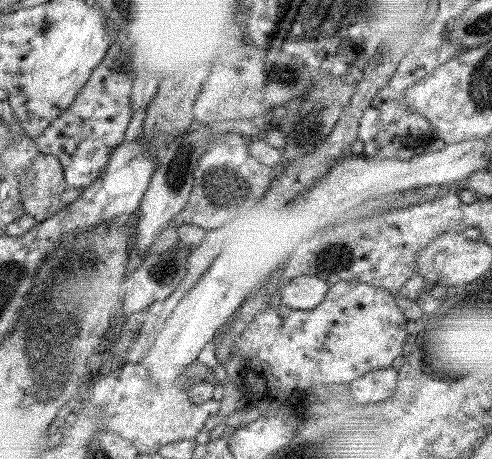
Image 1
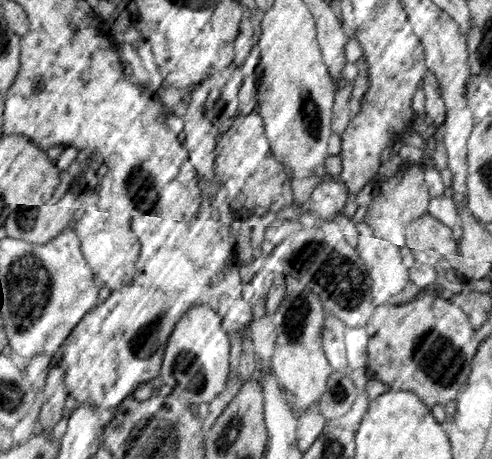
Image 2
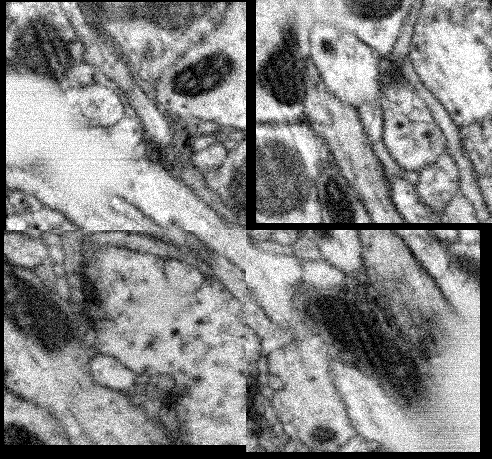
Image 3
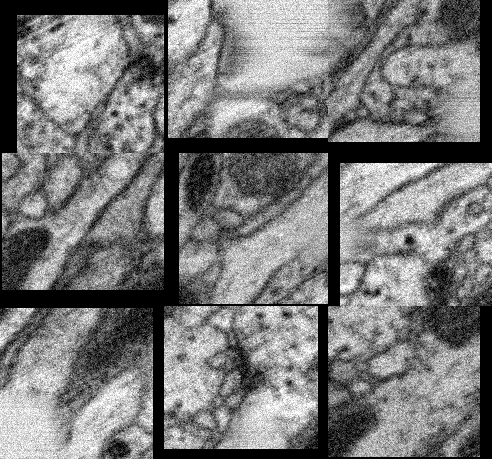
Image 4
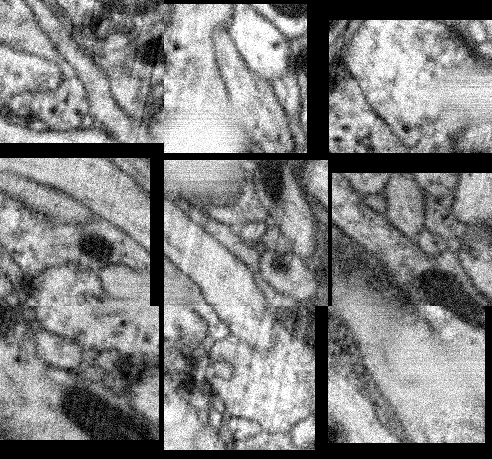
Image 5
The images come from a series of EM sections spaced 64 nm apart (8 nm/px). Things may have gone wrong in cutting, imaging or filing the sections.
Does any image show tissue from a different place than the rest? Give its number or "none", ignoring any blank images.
2

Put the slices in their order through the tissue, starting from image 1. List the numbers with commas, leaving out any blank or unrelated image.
1, 5, 4, 3

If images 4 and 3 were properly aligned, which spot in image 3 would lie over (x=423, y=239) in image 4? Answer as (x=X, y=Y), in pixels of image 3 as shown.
(x=104, y=241)

